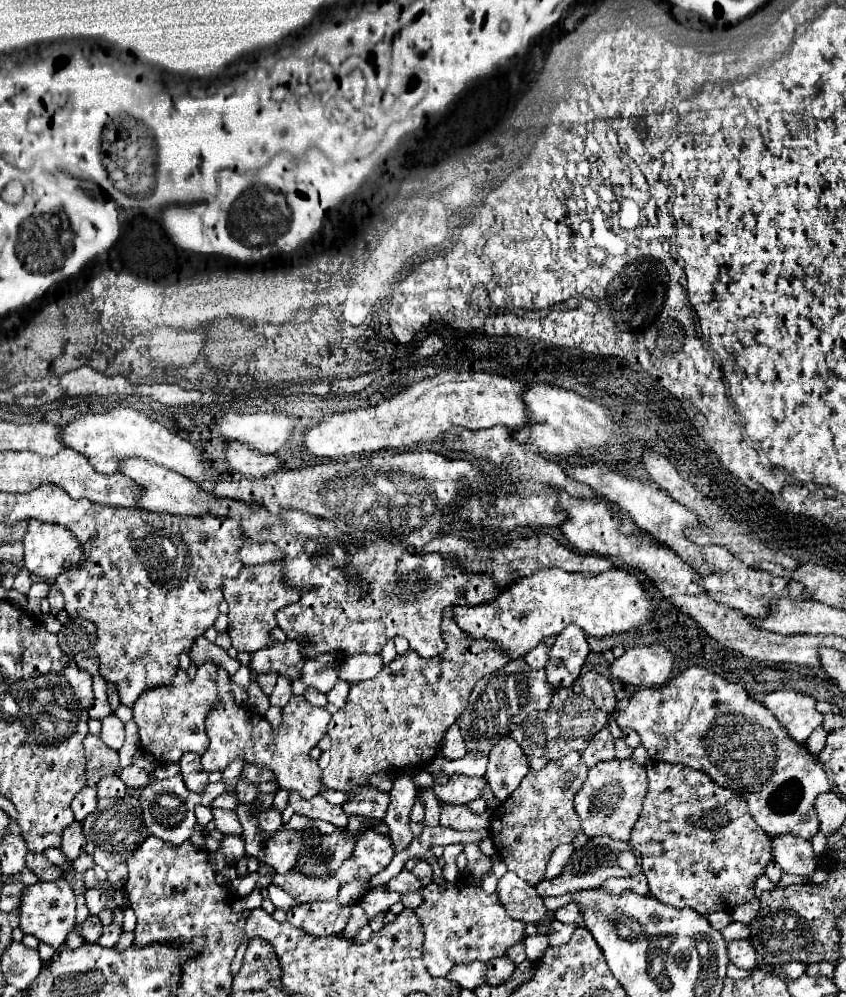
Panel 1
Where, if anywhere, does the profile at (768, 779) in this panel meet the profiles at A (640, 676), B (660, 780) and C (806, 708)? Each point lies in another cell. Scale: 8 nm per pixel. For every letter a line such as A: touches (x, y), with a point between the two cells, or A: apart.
A: touches (655, 686)
B: touches (720, 786)
C: touches (780, 723)

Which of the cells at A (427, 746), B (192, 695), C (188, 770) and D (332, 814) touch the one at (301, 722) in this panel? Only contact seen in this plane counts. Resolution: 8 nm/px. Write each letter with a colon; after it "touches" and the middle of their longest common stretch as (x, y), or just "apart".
A: touches (321, 779)
B: touches (211, 710)
C: touches (202, 765)
D: touches (303, 796)

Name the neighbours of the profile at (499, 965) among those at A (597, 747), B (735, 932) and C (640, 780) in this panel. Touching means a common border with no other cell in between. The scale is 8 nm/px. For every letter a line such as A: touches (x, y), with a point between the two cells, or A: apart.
A: apart
B: apart
C: apart

